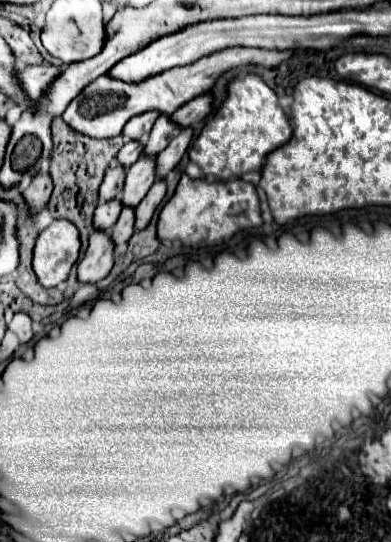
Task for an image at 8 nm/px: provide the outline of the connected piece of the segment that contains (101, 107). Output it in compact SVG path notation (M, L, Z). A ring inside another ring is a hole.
M227 47L221 51L215 51L215 55L207 55L197 59L191 65L181 65L181 67L171 67L159 75L153 75L151 79L143 79L139 83L127 83L121 79L115 79L111 75L103 75L97 77L93 83L89 83L71 103L69 107L63 111L63 119L67 125L75 127L75 131L83 133L83 135L91 135L97 139L109 139L109 137L117 137L123 131L123 125L127 123L127 119L131 119L133 115L139 115L143 111L151 111L157 109L161 115L163 113L173 113L177 111L183 103L191 101L193 97L209 91L215 81L231 71L231 69L241 69L247 65L259 65L265 69L275 69L277 65L297 57L297 55L309 55L309 53L317 53L313 49L307 51L297 51L297 49L257 49L257 47Z

